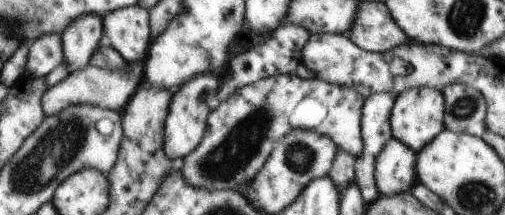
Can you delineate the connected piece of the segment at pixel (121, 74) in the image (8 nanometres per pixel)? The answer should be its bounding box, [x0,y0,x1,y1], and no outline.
[42,64,144,117]

